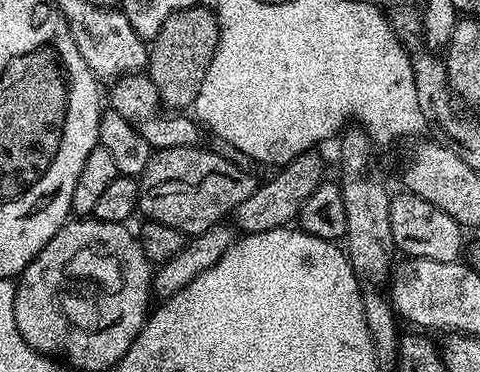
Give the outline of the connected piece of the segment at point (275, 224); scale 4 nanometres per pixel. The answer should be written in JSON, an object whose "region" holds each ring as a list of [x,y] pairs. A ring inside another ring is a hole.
{"region":[[[310,151],[299,155],[280,171],[274,172],[277,174],[266,185],[265,182],[258,184],[251,199],[239,203],[235,218],[245,228],[246,234],[283,229],[298,220],[303,203],[307,203],[307,199],[311,199],[311,195],[326,180],[325,165],[319,154],[320,152]]]}

